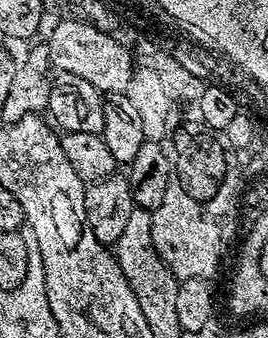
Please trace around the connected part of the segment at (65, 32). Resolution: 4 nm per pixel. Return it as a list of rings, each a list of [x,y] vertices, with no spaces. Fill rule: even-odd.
[[[59,19],[55,24],[56,27],[49,31],[45,49],[51,53],[51,63],[56,72],[81,77],[81,81],[89,81],[89,85],[111,97],[122,96],[131,88],[137,64],[130,50],[93,25],[69,19]]]

